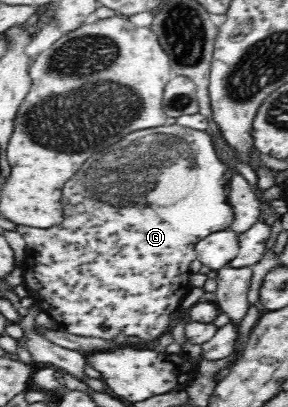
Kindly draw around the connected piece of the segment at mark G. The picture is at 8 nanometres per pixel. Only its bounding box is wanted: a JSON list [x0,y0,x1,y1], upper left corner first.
[17,123,234,340]

